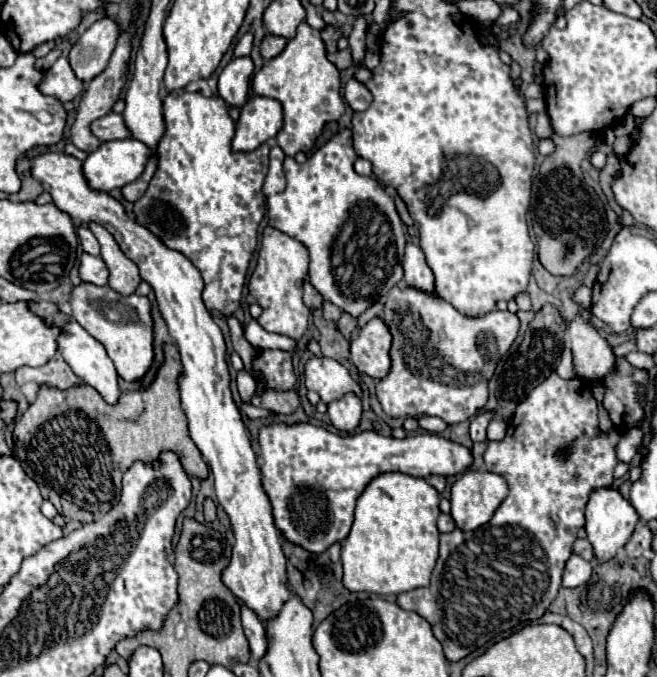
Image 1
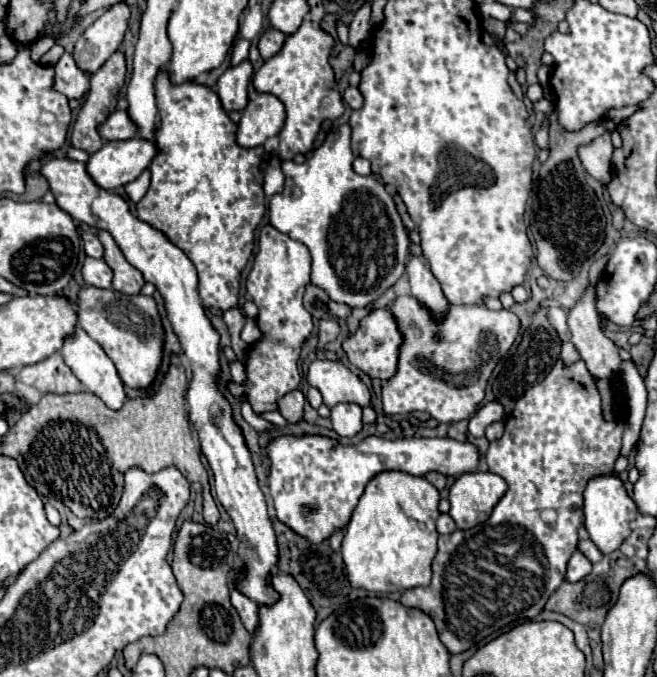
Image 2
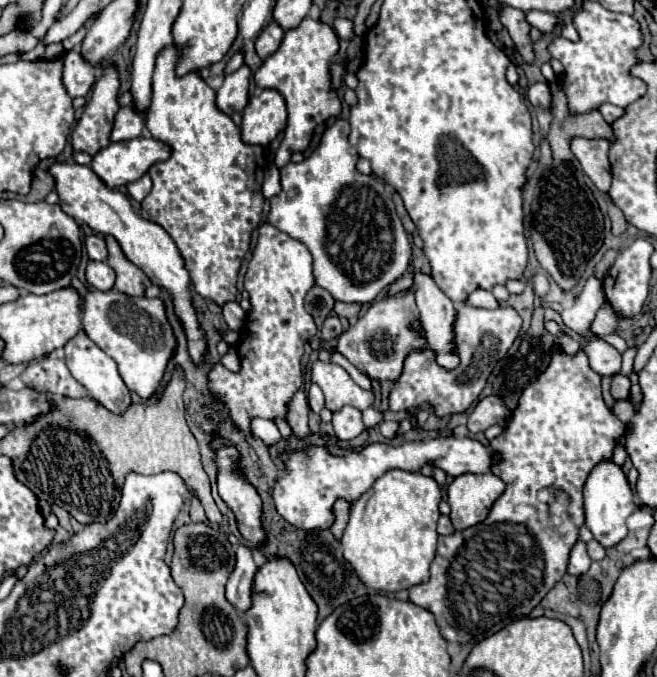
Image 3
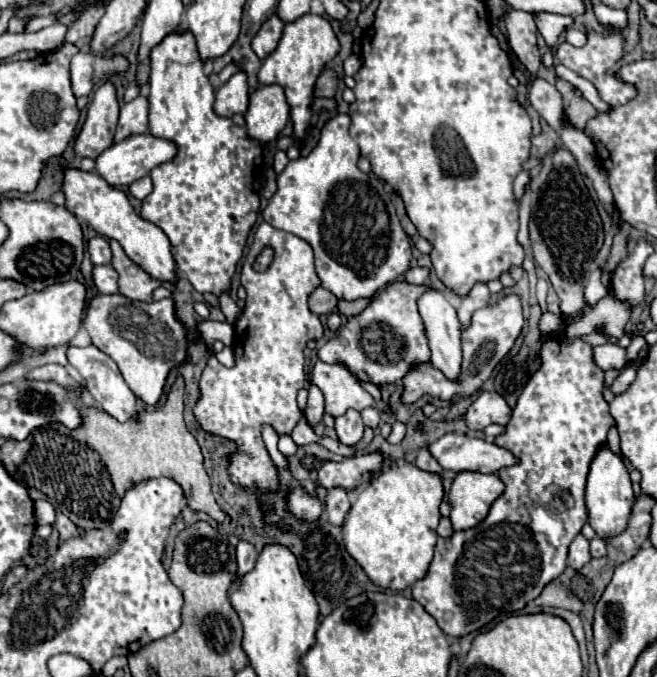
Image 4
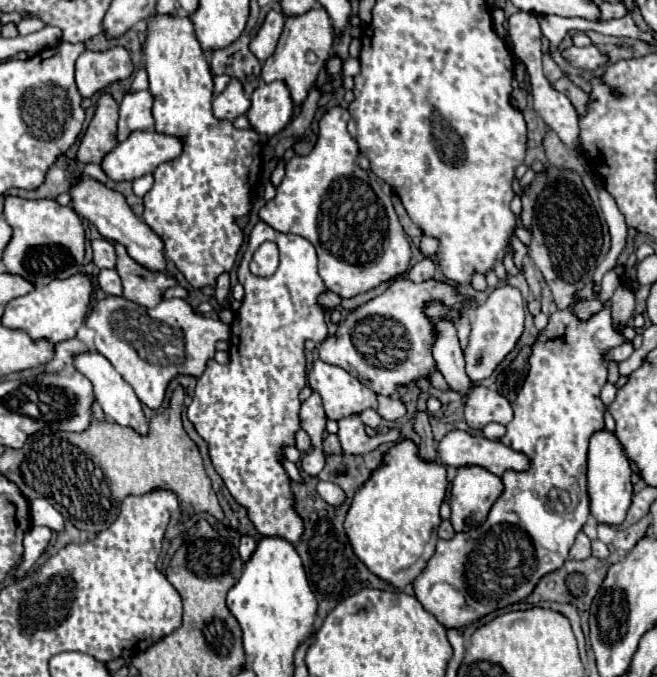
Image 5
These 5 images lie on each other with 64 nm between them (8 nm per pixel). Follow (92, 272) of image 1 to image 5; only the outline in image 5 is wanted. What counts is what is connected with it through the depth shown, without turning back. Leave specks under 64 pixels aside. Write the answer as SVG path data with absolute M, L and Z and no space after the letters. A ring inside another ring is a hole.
M100 270L98 274L98 286L104 294L110 294L110 296L122 296L122 282L120 282L120 276L116 270Z

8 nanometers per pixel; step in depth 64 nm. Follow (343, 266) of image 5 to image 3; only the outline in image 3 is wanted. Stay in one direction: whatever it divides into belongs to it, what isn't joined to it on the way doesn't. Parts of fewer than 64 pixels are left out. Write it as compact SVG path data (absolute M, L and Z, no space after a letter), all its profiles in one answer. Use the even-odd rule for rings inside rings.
M338 120L334 126L326 128L320 146L304 162L289 162L280 170L282 190L270 198L268 222L306 244L314 256L314 282L328 290L334 300L370 304L408 270L412 242L394 210L392 196L386 192L384 182L378 176L366 176L356 170L358 152L352 150L348 134L350 124ZM292 190L296 190L296 194L290 198Z

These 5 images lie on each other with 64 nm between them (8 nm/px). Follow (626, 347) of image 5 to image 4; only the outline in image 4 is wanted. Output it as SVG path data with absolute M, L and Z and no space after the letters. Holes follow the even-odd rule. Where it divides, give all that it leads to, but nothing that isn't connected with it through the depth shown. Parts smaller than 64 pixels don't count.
M604 344L604 346L594 346L594 362L602 370L622 370L626 362L626 350L616 346L616 344Z

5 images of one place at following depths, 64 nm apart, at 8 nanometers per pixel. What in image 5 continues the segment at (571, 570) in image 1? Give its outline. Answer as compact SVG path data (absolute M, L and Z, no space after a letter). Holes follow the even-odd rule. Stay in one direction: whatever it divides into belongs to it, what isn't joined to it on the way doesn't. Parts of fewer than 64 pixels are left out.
M580 532L570 548L570 560L586 560L590 558L590 540L584 532Z

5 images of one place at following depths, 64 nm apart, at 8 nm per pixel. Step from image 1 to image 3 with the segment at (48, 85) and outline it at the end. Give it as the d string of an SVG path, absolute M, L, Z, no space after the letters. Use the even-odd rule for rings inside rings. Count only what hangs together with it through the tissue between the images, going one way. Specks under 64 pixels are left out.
M66 52L62 80L64 80L66 92L72 98L86 96L96 80L96 66L90 66L88 62L84 62L78 52Z

